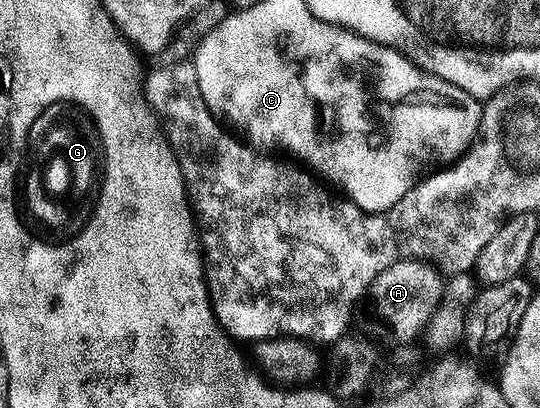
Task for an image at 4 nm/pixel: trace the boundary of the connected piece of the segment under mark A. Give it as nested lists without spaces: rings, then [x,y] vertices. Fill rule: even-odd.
[[[398,259],[374,279],[366,294],[372,313],[397,337],[397,342],[412,343],[427,330],[432,316],[444,301],[445,278],[435,265],[419,259]]]

